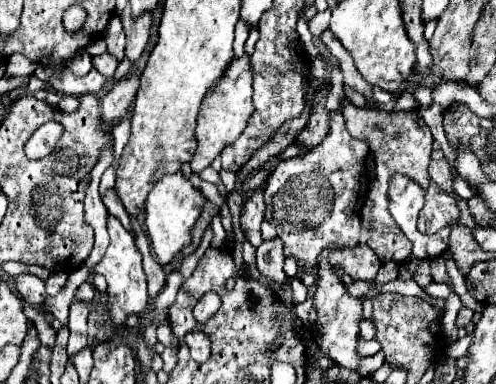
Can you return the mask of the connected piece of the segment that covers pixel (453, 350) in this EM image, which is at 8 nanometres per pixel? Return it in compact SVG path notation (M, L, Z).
M470 322L466 327L467 335L462 338L458 339L455 343L450 343L446 350L446 355L452 359L458 359L467 354L468 347L472 343L472 333L475 329L475 324Z

